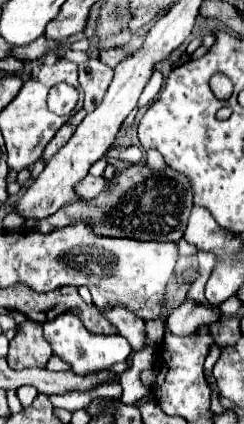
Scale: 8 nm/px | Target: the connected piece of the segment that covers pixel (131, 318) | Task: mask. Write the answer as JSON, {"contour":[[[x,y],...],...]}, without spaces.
{"contour":[[[116,306],[116,310],[102,310],[104,318],[112,320],[112,324],[118,326],[118,332],[130,342],[132,350],[140,350],[146,346],[146,332],[144,332],[144,320],[136,318],[130,310],[124,310]]]}

